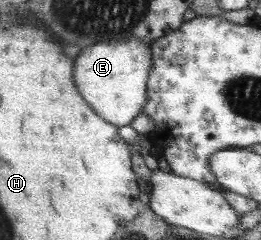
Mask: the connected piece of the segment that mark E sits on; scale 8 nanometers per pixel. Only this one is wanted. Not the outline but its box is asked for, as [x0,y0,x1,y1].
[74,40,153,126]

